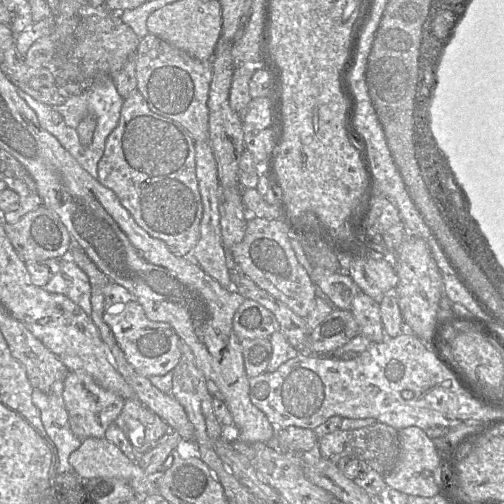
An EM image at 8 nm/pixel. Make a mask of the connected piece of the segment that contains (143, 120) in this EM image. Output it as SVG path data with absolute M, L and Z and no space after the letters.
M138 90L123 99L119 122L108 136L98 163L97 179L116 194L135 222L150 236L164 241L175 256L191 255L199 240L203 214L196 177L195 141L180 123L153 112Z

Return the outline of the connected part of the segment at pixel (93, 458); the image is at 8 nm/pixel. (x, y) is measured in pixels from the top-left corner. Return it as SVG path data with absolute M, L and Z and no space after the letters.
M87 438L81 446L69 456L69 463L74 468L76 475L83 480L92 478L117 478L125 480L135 491L137 496L155 494L156 478L150 477L131 461L117 446L104 438Z

